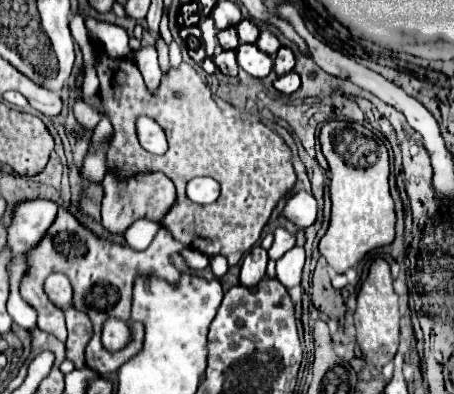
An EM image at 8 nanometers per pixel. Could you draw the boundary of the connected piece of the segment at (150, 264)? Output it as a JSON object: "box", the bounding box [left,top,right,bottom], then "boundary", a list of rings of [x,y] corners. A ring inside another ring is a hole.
{"box":[20,206,186,376],"boundary":[[[58,206],[58,214],[56,214],[52,226],[46,230],[42,240],[30,252],[26,252],[28,270],[20,280],[20,296],[38,312],[36,326],[40,330],[56,336],[58,340],[66,340],[64,312],[58,306],[54,306],[54,302],[48,300],[48,296],[44,294],[44,288],[42,288],[48,274],[52,274],[52,272],[66,274],[70,284],[72,284],[72,290],[74,290],[72,306],[76,310],[88,312],[88,316],[92,320],[92,338],[86,346],[86,366],[92,372],[96,372],[98,376],[106,376],[106,374],[116,372],[142,346],[142,324],[130,324],[130,302],[132,302],[134,276],[138,276],[138,274],[158,274],[166,280],[178,280],[178,270],[174,270],[170,266],[170,254],[176,254],[184,248],[186,246],[182,242],[176,242],[166,228],[164,230],[160,228],[156,240],[152,242],[152,246],[148,250],[134,252],[134,250],[126,248],[124,244],[96,236],[90,228],[82,226],[68,208]],[[108,316],[124,320],[130,326],[132,338],[118,352],[108,352],[100,342],[102,324],[108,320]]]}

